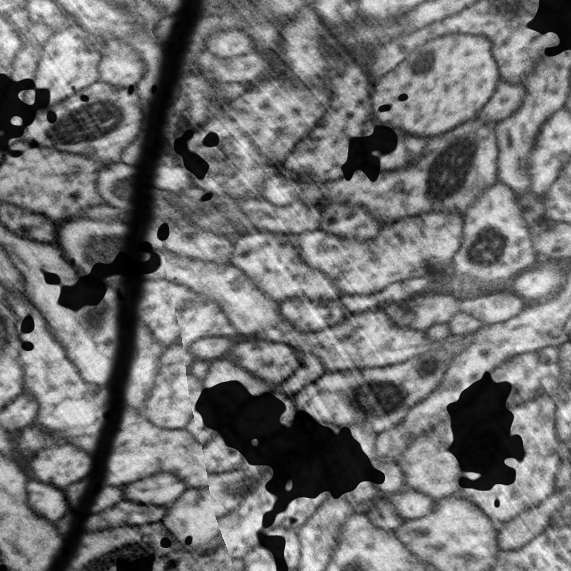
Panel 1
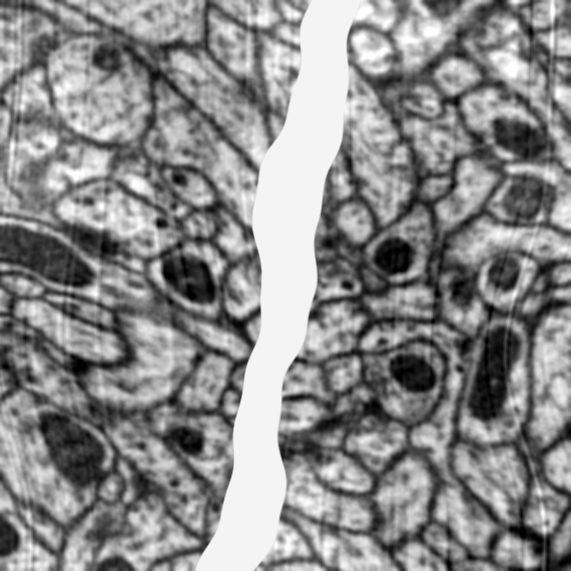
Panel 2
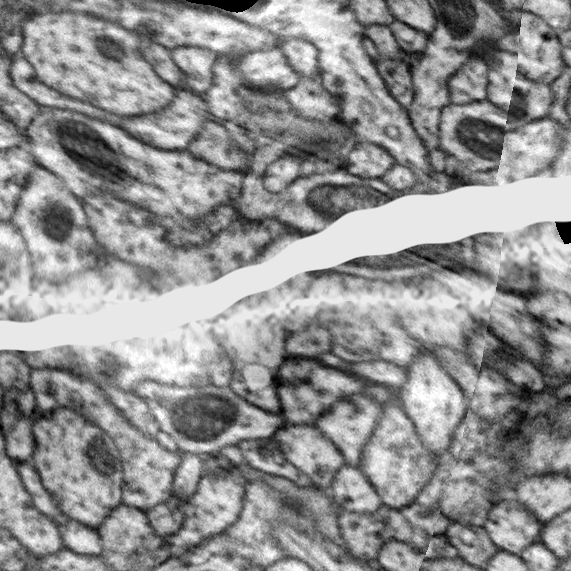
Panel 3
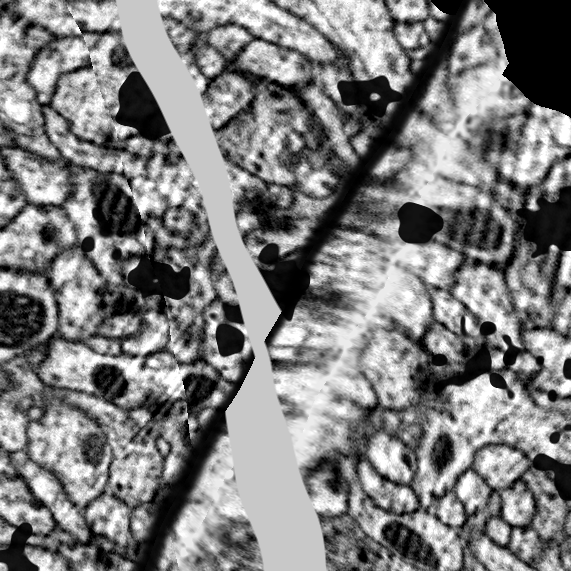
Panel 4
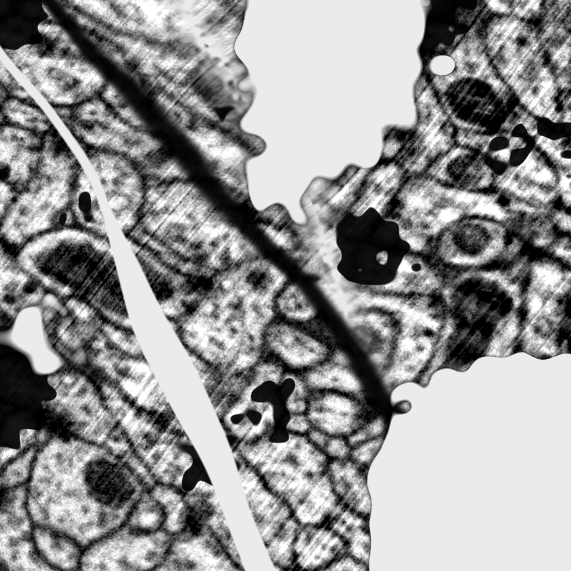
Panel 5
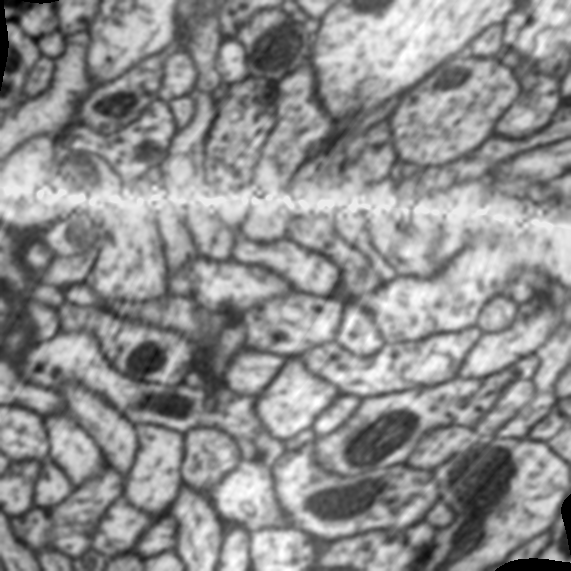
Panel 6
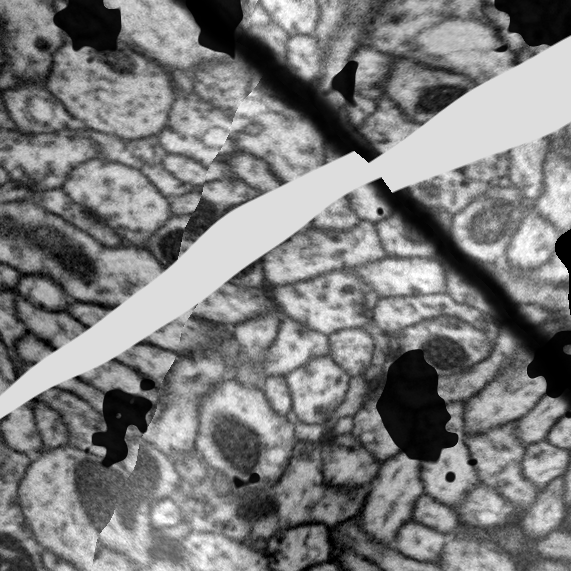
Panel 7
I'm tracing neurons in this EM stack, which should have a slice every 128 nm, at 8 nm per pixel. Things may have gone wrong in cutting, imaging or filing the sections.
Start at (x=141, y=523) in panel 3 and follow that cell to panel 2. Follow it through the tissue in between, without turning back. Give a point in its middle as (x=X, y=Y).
(x=82, y=542)

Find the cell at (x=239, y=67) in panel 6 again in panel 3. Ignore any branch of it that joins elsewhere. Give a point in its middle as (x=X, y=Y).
(x=369, y=5)

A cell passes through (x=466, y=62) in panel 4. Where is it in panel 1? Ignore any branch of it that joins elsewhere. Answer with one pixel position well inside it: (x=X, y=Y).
(x=118, y=66)

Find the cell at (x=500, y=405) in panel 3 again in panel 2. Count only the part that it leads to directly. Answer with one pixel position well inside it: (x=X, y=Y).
(x=496, y=477)

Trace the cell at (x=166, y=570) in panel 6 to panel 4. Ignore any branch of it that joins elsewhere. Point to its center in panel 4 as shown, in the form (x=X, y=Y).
(x=390, y=457)

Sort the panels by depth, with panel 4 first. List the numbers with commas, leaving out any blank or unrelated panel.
4, 3, 1, 5, 2, 7, 6

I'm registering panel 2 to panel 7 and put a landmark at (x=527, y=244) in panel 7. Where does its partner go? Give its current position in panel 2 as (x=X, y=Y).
(x=570, y=212)

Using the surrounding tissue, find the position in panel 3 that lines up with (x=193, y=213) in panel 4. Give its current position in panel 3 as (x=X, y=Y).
(x=203, y=214)

